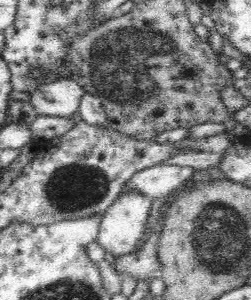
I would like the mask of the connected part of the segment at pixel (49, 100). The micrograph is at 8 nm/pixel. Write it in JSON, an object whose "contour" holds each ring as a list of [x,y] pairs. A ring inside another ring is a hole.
{"contour":[[[69,78],[43,84],[30,93],[30,104],[39,116],[70,118],[77,115],[86,91]]]}

